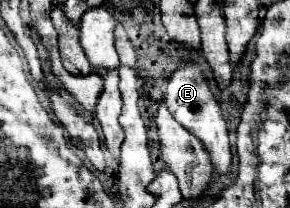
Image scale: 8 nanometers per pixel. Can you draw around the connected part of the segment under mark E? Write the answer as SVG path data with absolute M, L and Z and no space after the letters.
M183 62L169 78L167 88L165 88L165 102L169 106L169 112L173 114L173 118L185 126L187 130L191 130L201 142L203 146L209 150L211 154L211 162L219 172L229 172L229 164L231 164L231 146L229 146L229 138L227 138L227 124L221 112L219 102L215 100L211 88L209 88L209 80L205 78L203 70L199 64L195 62Z

